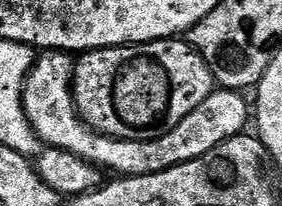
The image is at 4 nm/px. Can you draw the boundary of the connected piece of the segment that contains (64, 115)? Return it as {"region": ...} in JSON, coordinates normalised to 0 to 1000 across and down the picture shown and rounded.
{"region":[[[220,248],[156,252],[113,320],[85,403],[89,558],[156,709],[259,733],[259,752],[330,791],[394,850],[528,850],[628,811],[628,791],[670,791],[670,772],[713,772],[713,752],[755,733],[755,714],[851,660],[872,631],[862,621],[876,587],[883,607],[883,490],[862,476],[872,466],[858,447],[777,422],[741,461],[741,481],[727,481],[727,500],[713,500],[713,519],[699,519],[699,539],[670,539],[670,558],[656,558],[656,578],[642,578],[613,636],[557,675],[433,684],[411,665],[376,665],[369,646],[319,626],[284,568],[259,447],[262,388],[266,296],[255,262]]]}

